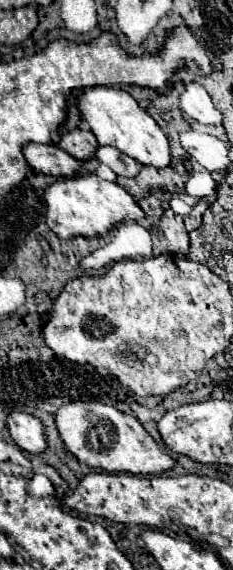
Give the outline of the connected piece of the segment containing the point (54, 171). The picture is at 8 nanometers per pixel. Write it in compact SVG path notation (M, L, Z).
M27 144L23 154L35 172L55 178L71 178L81 170L81 160L73 158L55 144Z

